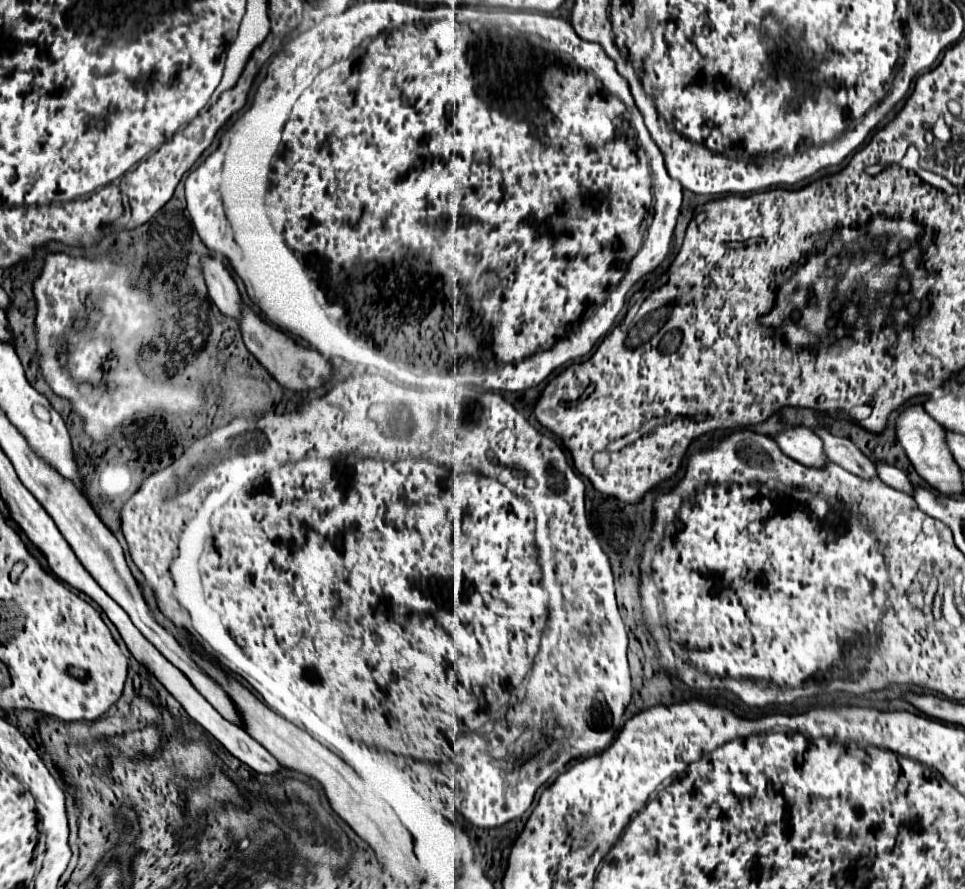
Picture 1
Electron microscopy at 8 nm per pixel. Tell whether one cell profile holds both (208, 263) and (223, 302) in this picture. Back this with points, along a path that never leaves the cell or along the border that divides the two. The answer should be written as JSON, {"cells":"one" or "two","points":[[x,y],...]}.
{"cells":"one","points":[[211,280]]}

